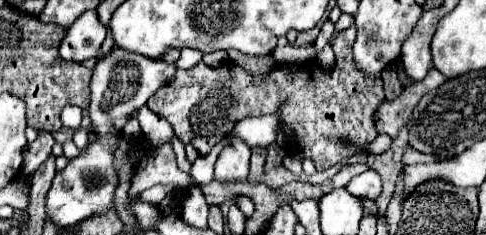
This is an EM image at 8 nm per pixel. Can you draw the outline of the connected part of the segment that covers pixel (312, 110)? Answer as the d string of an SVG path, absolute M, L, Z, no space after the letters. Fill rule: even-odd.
M353 26L337 34L337 62L331 70L323 70L317 62L309 62L309 68L295 64L277 66L263 76L251 76L231 62L225 62L219 68L209 68L205 64L197 64L191 70L177 68L175 76L147 100L147 106L163 116L183 144L193 144L201 156L209 154L209 150L223 140L241 118L277 112L279 120L293 130L295 148L303 152L305 158L311 158L317 170L323 172L343 158L355 154L369 156L369 144L377 138L375 116L385 100L383 82L381 78L365 78L355 68L351 56L353 40Z

